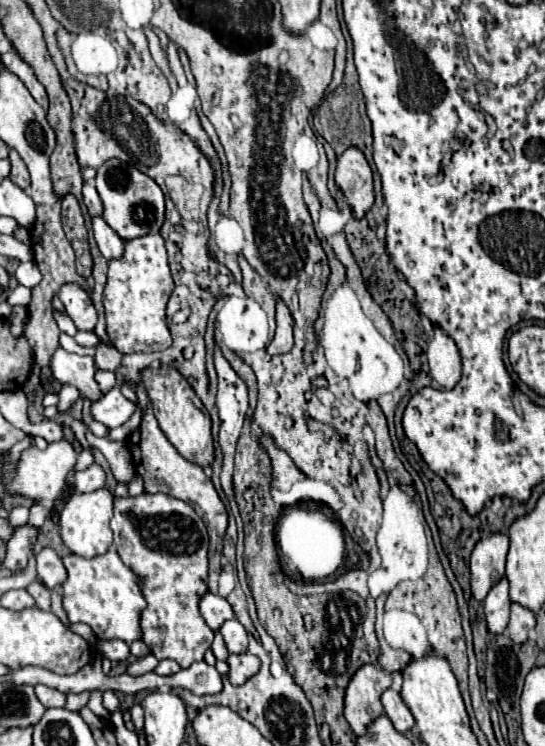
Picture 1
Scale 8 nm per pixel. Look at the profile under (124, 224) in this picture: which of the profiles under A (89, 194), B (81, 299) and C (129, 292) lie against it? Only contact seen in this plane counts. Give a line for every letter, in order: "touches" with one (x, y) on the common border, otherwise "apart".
A: touches (99, 196)
B: apart
C: touches (142, 236)

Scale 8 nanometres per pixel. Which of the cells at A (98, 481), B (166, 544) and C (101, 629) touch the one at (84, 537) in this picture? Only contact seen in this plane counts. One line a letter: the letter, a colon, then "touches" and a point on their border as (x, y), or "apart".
A: touches (89, 491)
B: touches (110, 520)
C: touches (91, 557)

